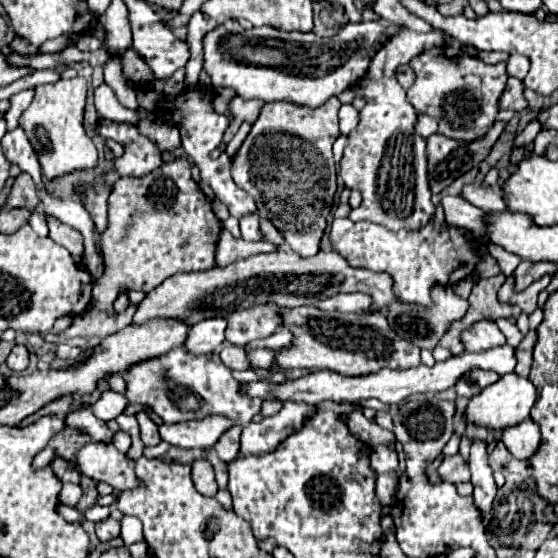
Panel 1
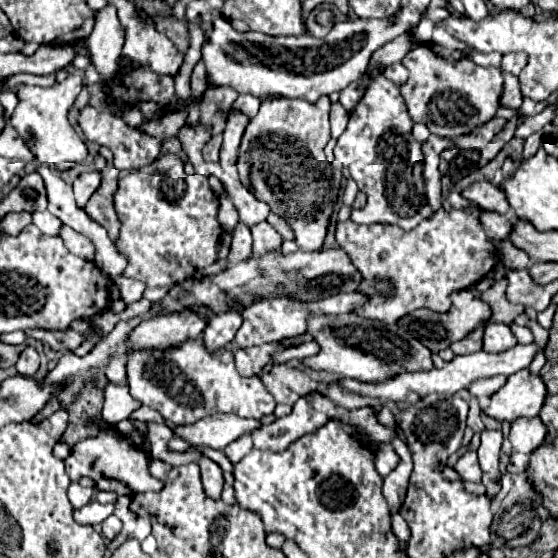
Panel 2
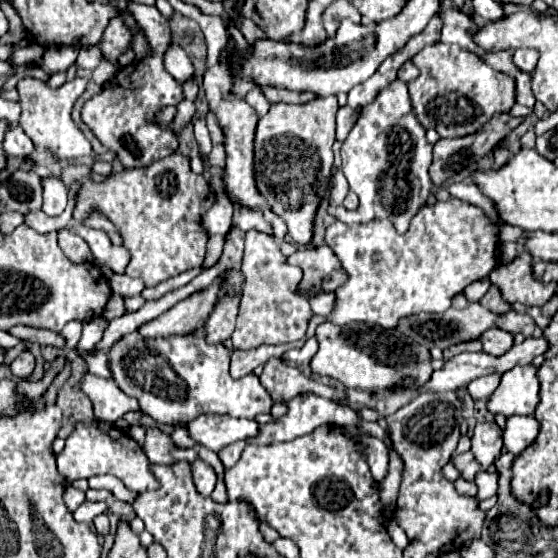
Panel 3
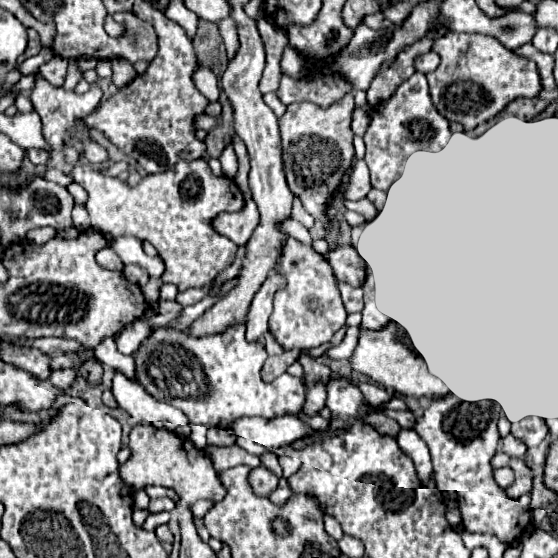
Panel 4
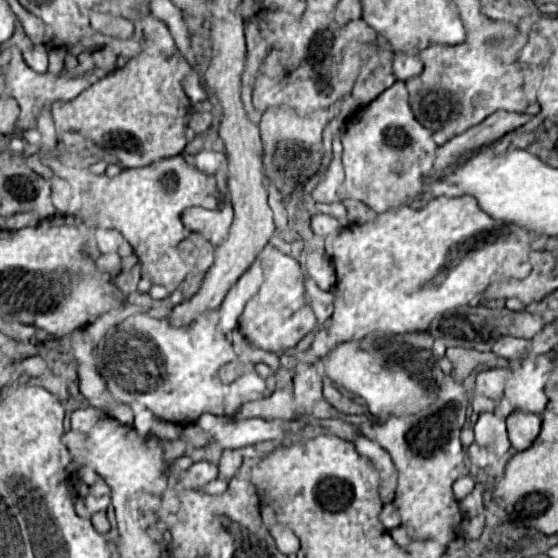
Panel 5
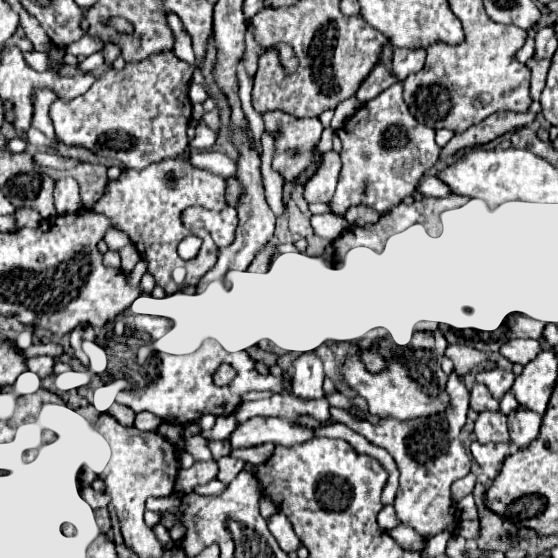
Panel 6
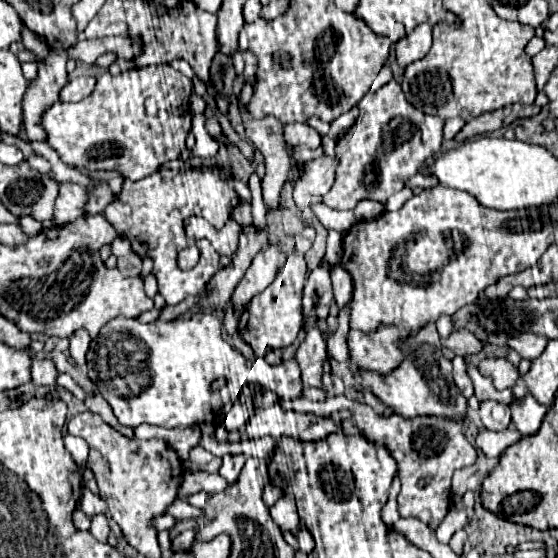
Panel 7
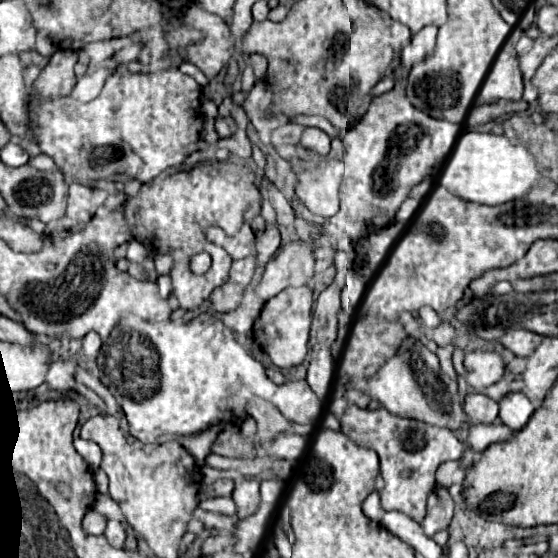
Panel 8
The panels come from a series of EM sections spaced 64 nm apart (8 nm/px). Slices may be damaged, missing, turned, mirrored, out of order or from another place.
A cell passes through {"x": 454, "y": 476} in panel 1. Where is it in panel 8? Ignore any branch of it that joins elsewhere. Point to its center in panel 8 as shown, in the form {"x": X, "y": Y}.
{"x": 482, "y": 436}

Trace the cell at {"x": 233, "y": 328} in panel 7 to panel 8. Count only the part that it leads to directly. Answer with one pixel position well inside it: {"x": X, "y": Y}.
{"x": 292, "y": 267}

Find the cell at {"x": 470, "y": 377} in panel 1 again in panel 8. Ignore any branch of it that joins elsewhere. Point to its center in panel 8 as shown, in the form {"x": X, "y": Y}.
{"x": 483, "y": 367}

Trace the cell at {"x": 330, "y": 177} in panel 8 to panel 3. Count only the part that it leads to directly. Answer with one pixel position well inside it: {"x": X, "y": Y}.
{"x": 339, "y": 191}

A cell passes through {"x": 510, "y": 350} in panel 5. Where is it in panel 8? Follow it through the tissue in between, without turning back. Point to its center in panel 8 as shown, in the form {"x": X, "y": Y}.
{"x": 523, "y": 343}

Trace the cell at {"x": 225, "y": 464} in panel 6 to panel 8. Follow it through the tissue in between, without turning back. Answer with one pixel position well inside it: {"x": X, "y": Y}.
{"x": 247, "y": 496}

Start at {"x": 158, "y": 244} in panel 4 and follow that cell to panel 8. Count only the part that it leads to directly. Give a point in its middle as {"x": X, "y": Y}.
{"x": 169, "y": 218}

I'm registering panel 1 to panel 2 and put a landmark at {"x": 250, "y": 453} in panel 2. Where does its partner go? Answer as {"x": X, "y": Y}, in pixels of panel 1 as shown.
{"x": 242, "y": 453}

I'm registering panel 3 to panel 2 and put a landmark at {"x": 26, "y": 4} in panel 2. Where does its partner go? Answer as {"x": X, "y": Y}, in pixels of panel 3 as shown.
{"x": 34, "y": 4}

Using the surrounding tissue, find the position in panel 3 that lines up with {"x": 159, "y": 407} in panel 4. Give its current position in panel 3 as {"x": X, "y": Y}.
{"x": 123, "y": 400}

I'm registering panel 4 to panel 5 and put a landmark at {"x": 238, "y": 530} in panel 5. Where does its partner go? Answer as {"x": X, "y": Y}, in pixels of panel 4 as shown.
{"x": 302, "y": 534}

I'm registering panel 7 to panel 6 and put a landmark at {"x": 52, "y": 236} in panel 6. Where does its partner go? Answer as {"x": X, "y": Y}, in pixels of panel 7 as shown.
{"x": 49, "y": 244}

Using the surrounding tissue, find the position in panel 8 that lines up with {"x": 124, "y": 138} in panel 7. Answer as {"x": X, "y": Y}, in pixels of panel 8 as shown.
{"x": 132, "y": 140}

